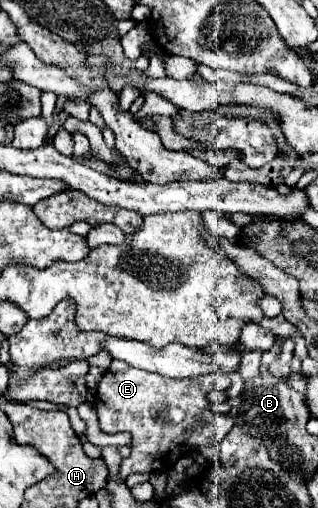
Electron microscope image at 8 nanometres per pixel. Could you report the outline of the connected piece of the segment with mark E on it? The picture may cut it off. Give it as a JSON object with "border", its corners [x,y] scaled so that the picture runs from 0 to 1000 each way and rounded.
{"border":[[[352,709],[308,756],[308,791],[321,791],[321,799],[302,799],[302,811],[321,850],[403,850],[415,858],[415,894],[384,902],[371,917],[377,949],[415,929],[528,929],[572,898],[553,894],[553,878],[682,876],[736,839],[720,815],[660,811],[660,795],[635,768],[585,768],[585,752],[597,756],[585,744],[522,744],[415,724],[384,709]]]}

